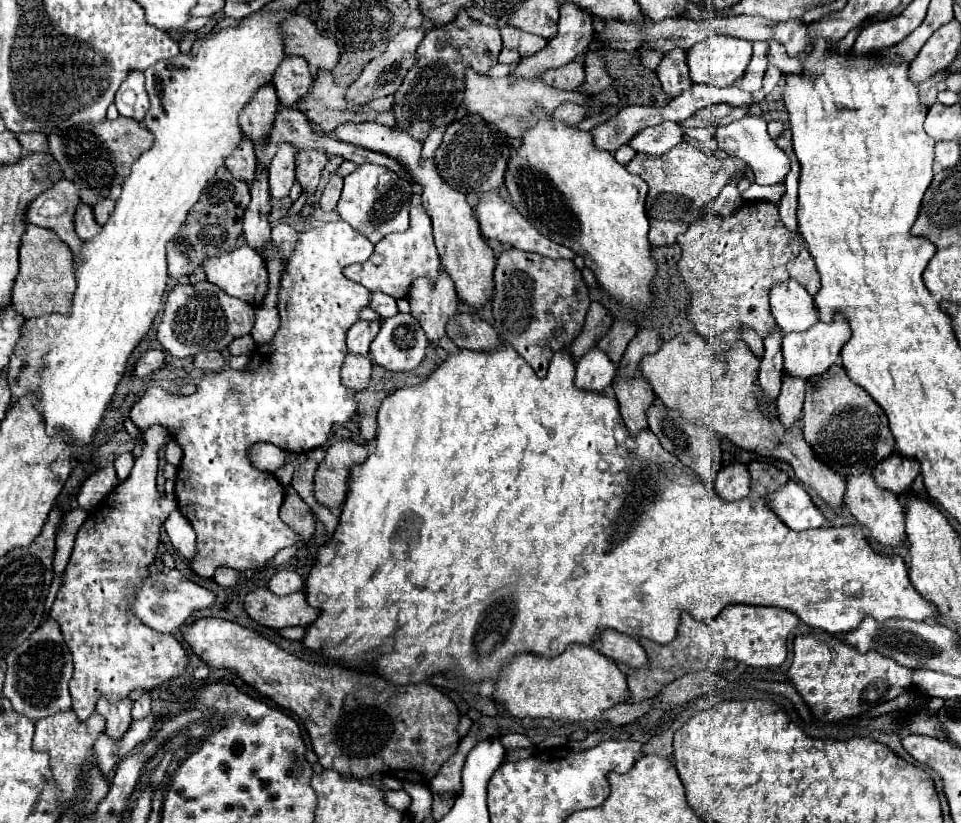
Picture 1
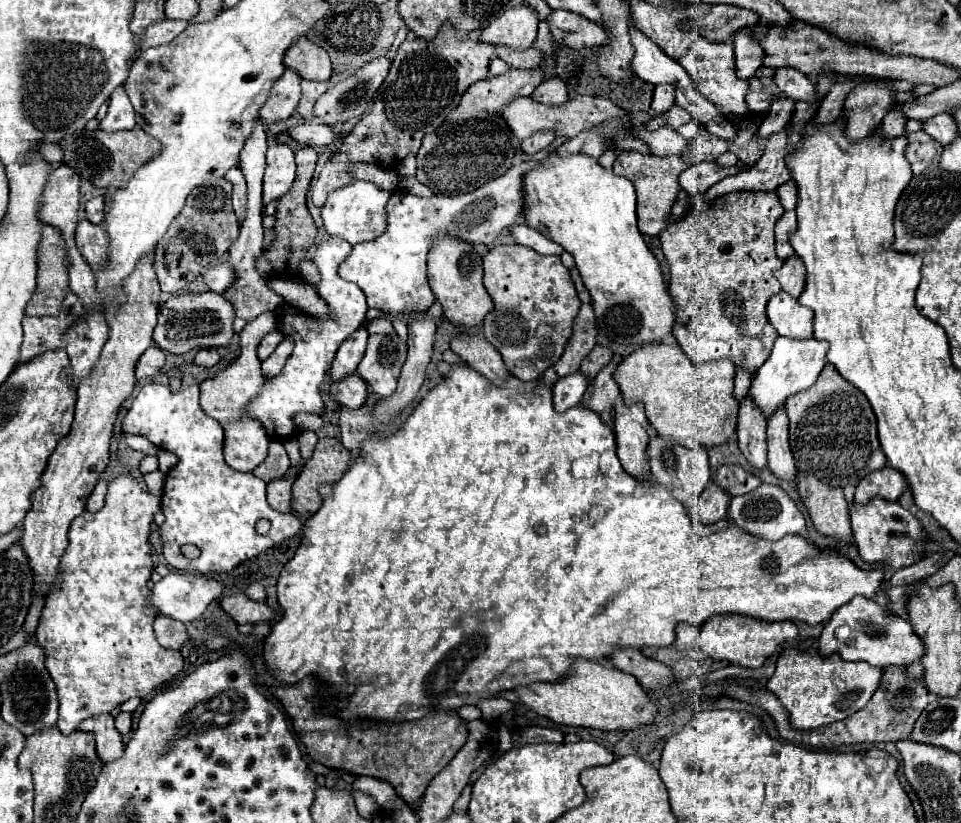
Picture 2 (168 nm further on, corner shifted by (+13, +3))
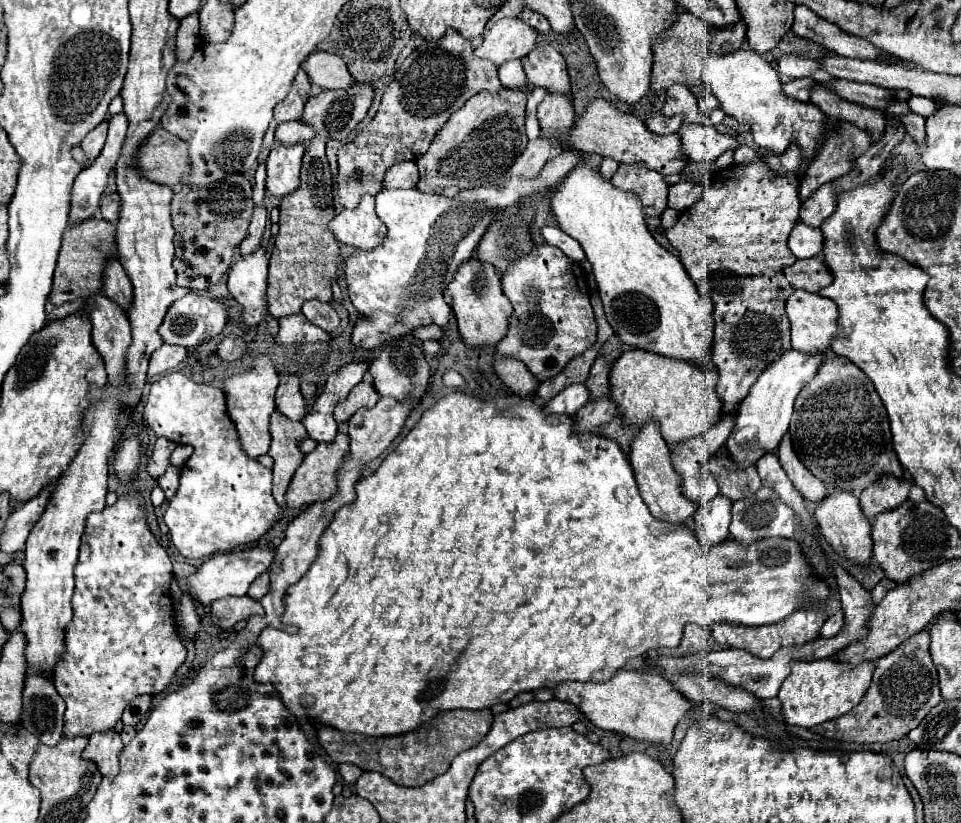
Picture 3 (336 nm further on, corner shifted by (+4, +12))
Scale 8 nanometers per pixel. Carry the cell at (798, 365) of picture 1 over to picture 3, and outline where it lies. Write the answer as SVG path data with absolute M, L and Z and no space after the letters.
M791 349L783 353L783 357L775 361L775 365L767 367L761 373L759 381L751 387L751 393L743 399L743 405L739 405L733 417L733 431L725 443L733 463L737 463L739 467L751 467L763 455L777 449L789 429L795 397L799 395L799 389L817 373L821 361L823 357L803 357L803 353L795 353Z

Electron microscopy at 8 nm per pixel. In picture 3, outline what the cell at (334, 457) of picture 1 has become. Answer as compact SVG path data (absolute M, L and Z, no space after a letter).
M339 433L335 437L335 441L331 443L317 443L315 451L305 455L303 463L299 465L287 493L285 493L285 499L287 499L287 505L289 507L295 507L295 509L303 509L315 501L321 501L321 499L327 499L331 495L335 495L335 473L339 469L339 465L343 463L343 457L349 449L349 437L345 433Z

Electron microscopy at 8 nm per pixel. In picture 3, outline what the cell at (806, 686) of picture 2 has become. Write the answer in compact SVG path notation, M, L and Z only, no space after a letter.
M819 659L819 661L793 661L791 675L783 681L777 699L781 701L783 719L787 725L797 727L815 727L829 719L835 719L847 711L851 711L863 699L867 685L871 683L875 663L861 663L857 667L841 665L839 661Z

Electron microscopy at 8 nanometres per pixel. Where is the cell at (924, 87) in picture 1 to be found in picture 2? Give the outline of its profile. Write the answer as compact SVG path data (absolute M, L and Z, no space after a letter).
M894 110L894 112L888 112L888 114L884 116L884 120L882 120L882 126L880 126L880 130L882 130L882 134L884 134L884 136L888 136L888 138L900 136L900 134L904 134L906 120L908 120L908 118L906 118L904 114L900 114L898 110Z

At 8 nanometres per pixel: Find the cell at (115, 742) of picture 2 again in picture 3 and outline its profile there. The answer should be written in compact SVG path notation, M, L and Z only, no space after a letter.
M117 731L93 733L87 747L83 749L83 759L93 761L103 777L115 777L119 773L119 753L123 751L123 741Z

